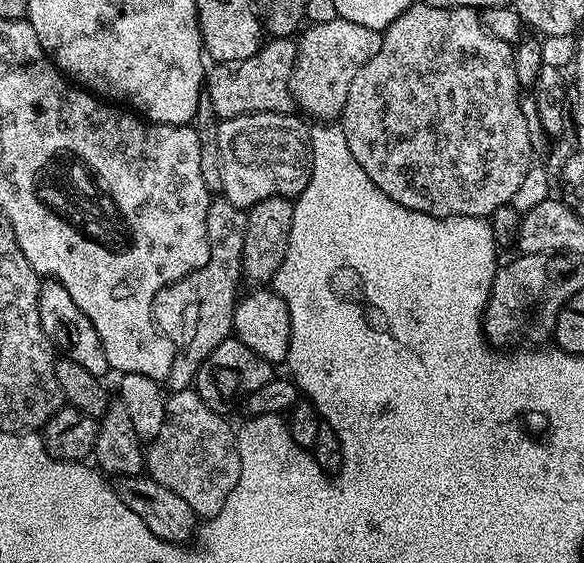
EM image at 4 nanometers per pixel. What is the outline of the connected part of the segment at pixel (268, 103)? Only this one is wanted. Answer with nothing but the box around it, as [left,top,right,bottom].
[205,38,299,120]

